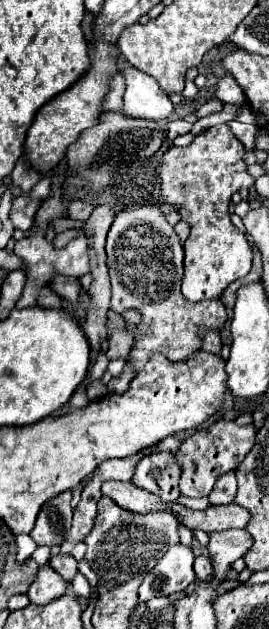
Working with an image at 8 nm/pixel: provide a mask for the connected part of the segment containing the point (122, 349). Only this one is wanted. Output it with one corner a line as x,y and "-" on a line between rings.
114,329
110,335
108,335
108,359
116,359
116,357
122,357
126,359
128,357
128,351
132,349
132,339
134,335
128,331
128,329

